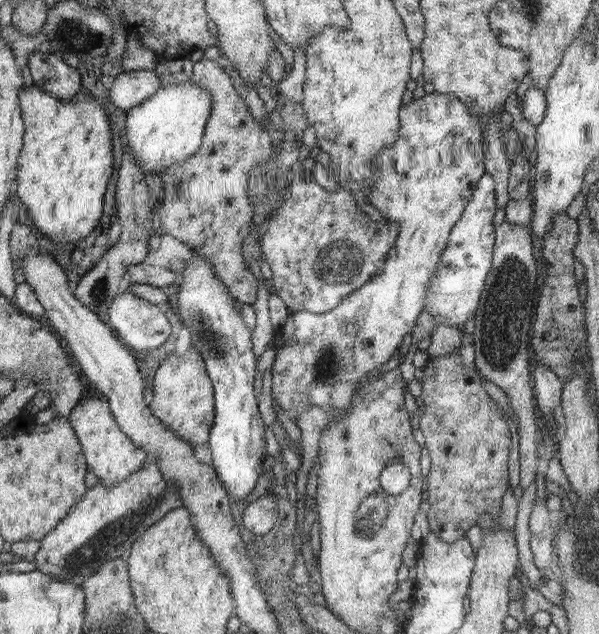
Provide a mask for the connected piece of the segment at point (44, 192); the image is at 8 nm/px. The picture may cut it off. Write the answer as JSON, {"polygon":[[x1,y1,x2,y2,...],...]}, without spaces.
{"polygon":[[35,85,19,93,19,105,24,121,23,146,17,158,17,198,27,207,27,223,51,237,52,243,77,241,97,229,104,215,103,195,113,173,113,129,107,111,95,101,90,90,81,87,71,101,53,97]]}

